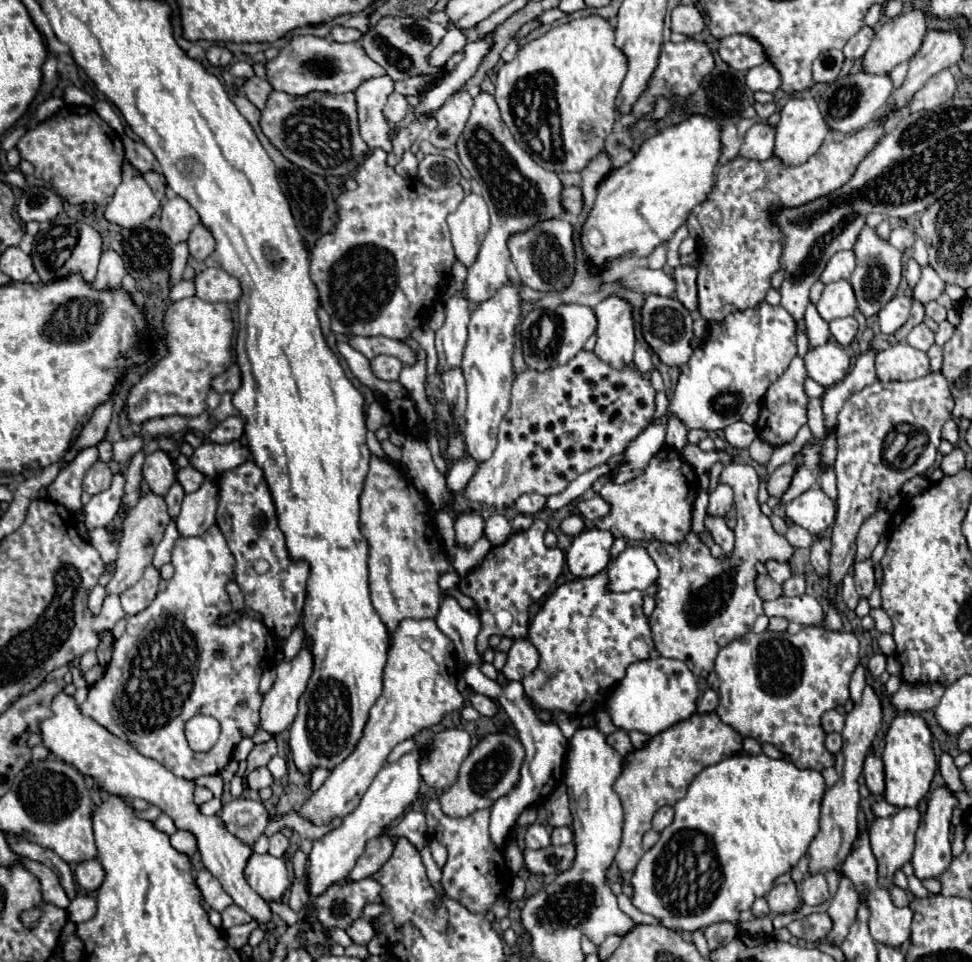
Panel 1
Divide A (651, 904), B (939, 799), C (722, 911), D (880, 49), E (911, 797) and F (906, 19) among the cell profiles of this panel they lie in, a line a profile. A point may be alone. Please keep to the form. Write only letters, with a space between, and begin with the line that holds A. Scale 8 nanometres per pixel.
A C
B
D F
E

